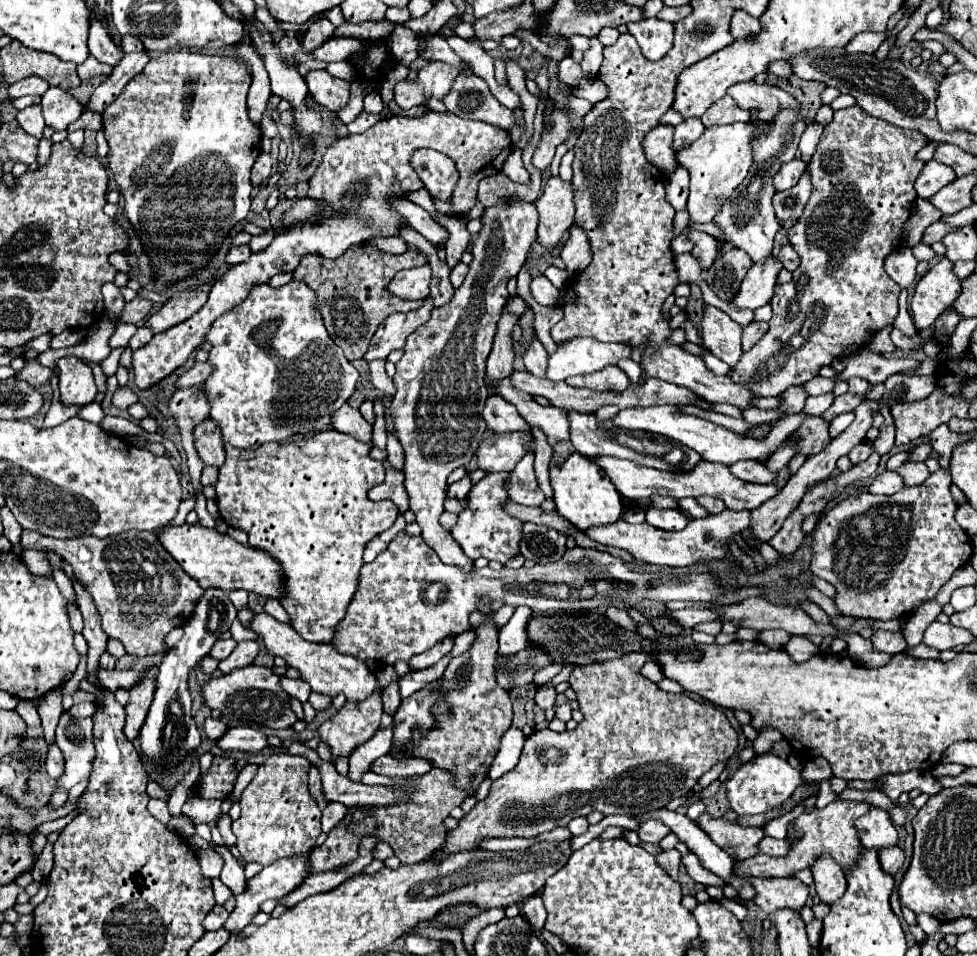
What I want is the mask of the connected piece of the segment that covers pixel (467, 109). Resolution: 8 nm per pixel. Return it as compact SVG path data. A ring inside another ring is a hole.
M457 77L443 103L451 113L463 119L485 121L501 129L513 125L511 111L493 97L481 77Z

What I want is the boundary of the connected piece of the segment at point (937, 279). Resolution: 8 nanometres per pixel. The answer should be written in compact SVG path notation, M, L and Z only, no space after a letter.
M943 257L933 265L917 283L911 301L915 327L921 331L929 327L957 297L961 291L961 281L953 273L953 263Z

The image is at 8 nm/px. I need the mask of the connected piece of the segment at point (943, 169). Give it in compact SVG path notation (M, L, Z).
M927 161L925 167L921 169L917 181L915 181L915 191L919 197L931 197L935 195L941 187L949 185L955 179L955 171L951 167L939 163L939 161Z

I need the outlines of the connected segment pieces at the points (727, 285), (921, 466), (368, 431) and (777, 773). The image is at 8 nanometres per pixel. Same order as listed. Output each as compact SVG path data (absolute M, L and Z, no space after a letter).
M727 249L715 259L711 269L707 271L707 283L717 293L717 297L729 301L737 293L739 283L743 281L749 267L751 259L743 249Z
M905 463L901 469L897 469L899 475L905 479L905 485L921 485L929 477L929 469L925 463Z
M347 403L339 411L335 411L333 427L341 433L347 433L347 435L367 443L367 445L373 441L373 427L359 415L357 409L351 409Z
M763 753L755 755L751 761L743 763L735 775L727 781L727 799L731 809L737 815L759 815L763 811L771 811L779 807L783 801L791 797L791 793L801 785L801 773L793 769L787 759L775 755L775 753Z

